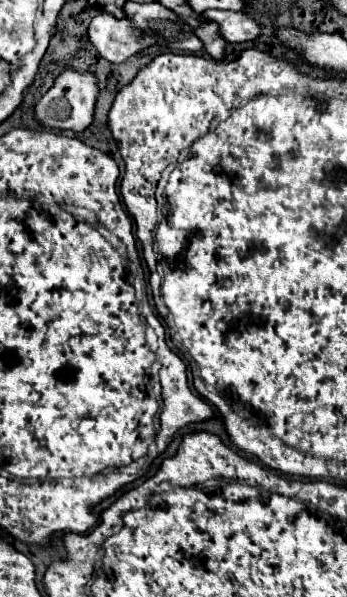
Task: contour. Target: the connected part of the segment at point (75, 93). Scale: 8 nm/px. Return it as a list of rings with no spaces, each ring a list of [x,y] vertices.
[[[63,70],[53,88],[39,100],[35,114],[37,120],[47,128],[47,130],[63,130],[63,132],[83,132],[93,124],[93,114],[95,114],[95,102],[99,96],[99,84],[95,74],[91,72],[77,72],[77,70]]]

